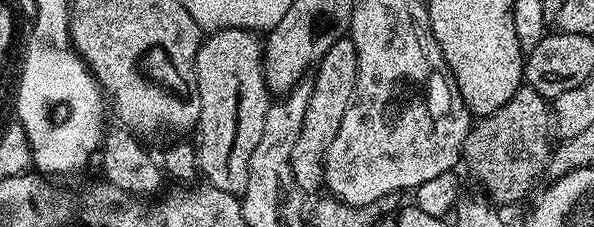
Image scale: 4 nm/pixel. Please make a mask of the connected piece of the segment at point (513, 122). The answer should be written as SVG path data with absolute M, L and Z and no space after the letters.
M523 86L519 91L515 94L511 94L511 98L507 101L503 106L499 106L499 110L495 110L489 116L482 116L480 119L476 121L477 125L474 126L473 129L470 130L469 133L464 133L463 136L463 160L466 160L469 163L469 172L474 176L475 179L478 180L479 183L485 187L484 195L486 197L491 198L492 203L497 206L502 206L501 204L509 203L509 204L517 204L521 199L524 198L525 195L528 194L529 191L532 190L533 187L536 186L540 180L543 180L545 176L545 167L549 164L549 154L551 151L551 143L549 144L549 132L551 136L551 104L550 101L546 100L545 97L538 94L534 88Z

